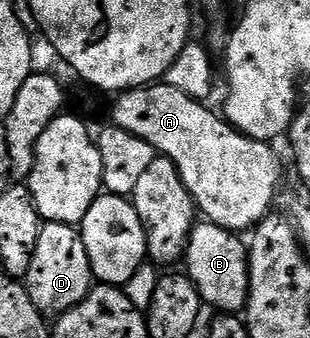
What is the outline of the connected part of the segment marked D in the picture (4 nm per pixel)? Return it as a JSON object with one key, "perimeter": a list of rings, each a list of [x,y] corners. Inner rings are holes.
{"perimeter":[[[50,222],[40,227],[37,246],[33,250],[33,262],[29,262],[25,283],[29,298],[33,298],[33,306],[37,306],[37,310],[48,318],[62,316],[89,295],[93,277],[85,242],[78,227]]]}

